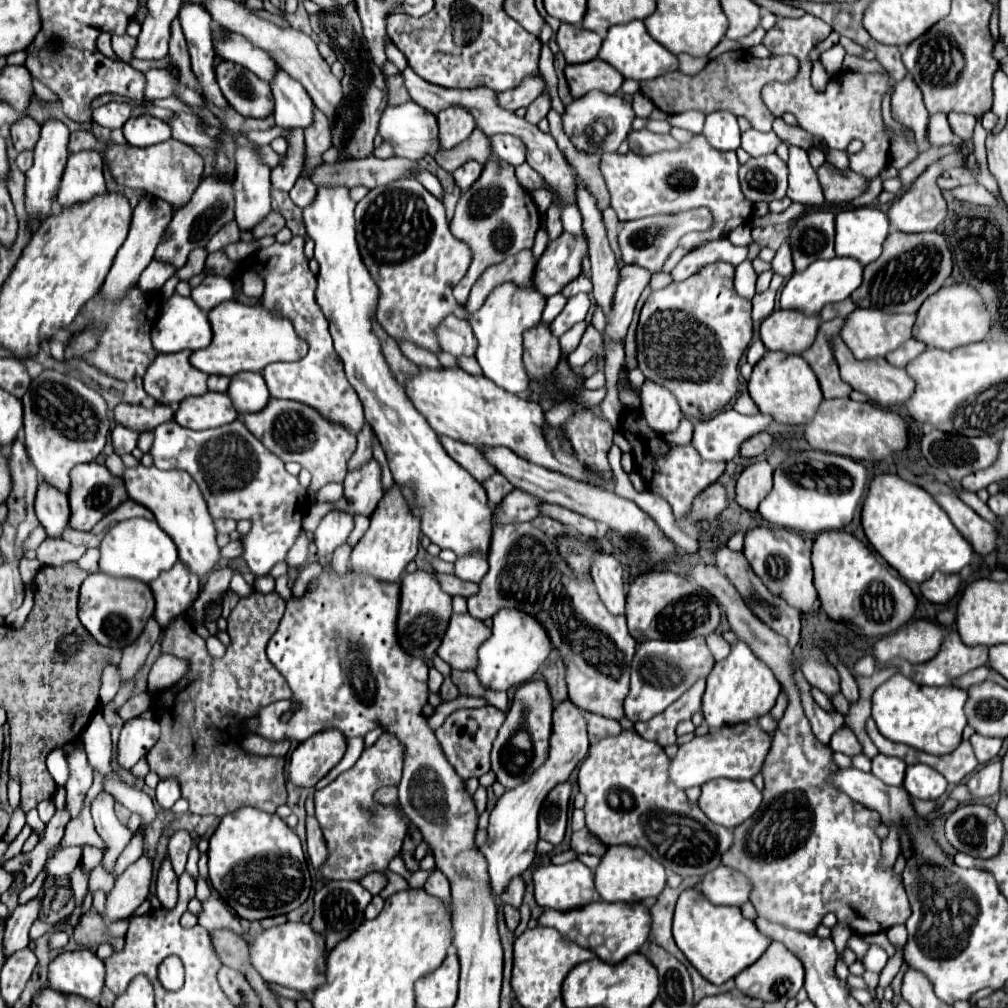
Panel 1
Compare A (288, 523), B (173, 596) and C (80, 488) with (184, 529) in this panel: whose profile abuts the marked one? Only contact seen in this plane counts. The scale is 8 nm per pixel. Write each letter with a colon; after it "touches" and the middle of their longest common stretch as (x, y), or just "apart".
A: touches (195, 483)
B: touches (190, 569)
C: touches (125, 487)

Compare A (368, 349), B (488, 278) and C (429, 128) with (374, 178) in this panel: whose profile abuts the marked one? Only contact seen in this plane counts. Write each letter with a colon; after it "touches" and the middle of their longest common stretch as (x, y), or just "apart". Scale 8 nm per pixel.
A: touches (333, 187)
B: apart
C: touches (405, 158)

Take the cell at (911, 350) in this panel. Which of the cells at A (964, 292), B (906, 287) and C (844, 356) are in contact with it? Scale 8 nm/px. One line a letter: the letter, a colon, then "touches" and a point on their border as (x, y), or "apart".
A: touches (920, 340)
B: apart
C: touches (893, 365)

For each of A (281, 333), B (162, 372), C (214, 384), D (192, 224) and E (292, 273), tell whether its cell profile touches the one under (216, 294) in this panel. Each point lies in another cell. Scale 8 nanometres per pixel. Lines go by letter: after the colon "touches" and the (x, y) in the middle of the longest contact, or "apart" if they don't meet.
A: touches (221, 303)
B: apart
C: apart
D: apart
E: apart

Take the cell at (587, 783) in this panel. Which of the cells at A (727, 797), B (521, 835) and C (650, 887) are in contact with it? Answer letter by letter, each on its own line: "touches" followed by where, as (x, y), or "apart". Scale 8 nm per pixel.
A: touches (711, 819)
B: touches (585, 756)
C: touches (643, 849)

